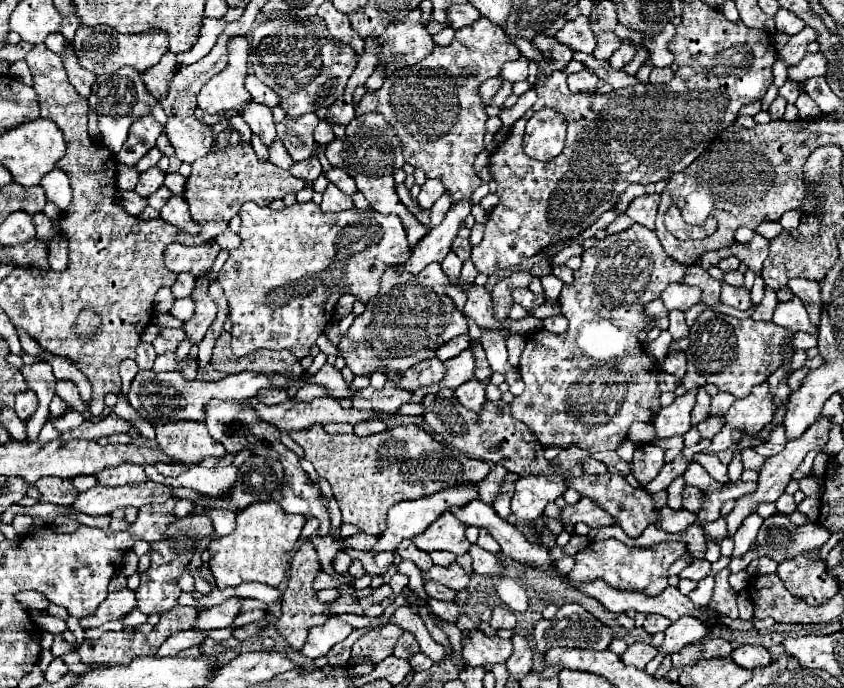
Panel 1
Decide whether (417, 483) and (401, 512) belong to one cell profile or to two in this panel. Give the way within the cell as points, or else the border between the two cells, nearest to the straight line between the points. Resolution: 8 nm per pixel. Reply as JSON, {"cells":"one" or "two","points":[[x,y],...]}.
{"cells":"two","points":[[378,536],[386,530],[387,512],[391,506],[394,506],[394,503],[427,497],[452,487],[461,487],[467,484],[469,486],[477,486]]}

